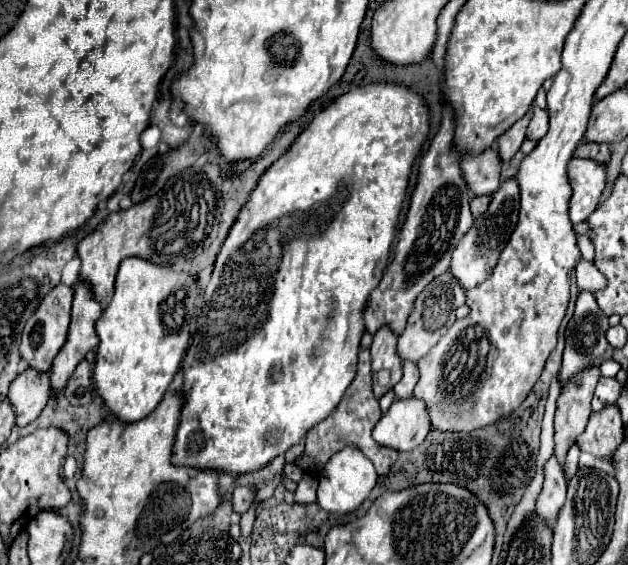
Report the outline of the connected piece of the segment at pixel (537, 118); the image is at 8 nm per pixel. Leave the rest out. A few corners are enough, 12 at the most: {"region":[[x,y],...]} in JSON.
{"region":[[532,110],[526,138],[538,142],[548,132],[548,112]]}

